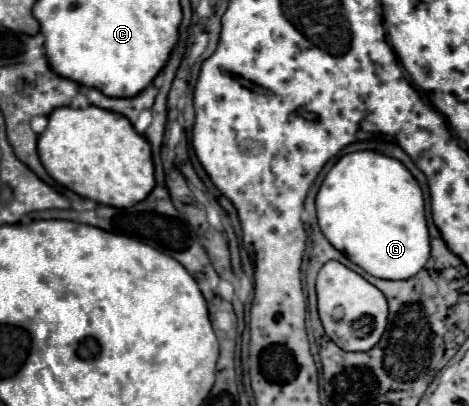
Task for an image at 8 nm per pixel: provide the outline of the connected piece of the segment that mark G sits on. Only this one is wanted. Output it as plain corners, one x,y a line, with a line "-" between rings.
376,151
340,157
320,185
316,213
324,237
352,263
378,279
408,279
430,257
422,189
398,159

